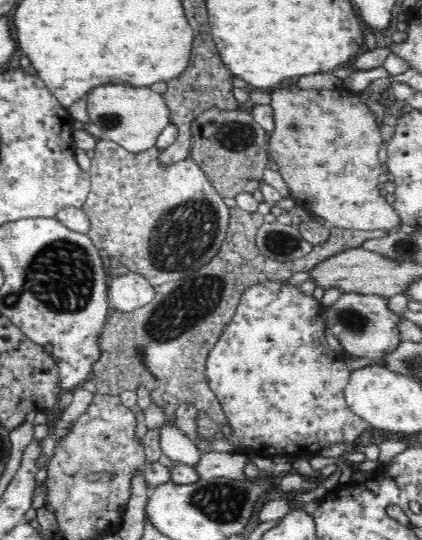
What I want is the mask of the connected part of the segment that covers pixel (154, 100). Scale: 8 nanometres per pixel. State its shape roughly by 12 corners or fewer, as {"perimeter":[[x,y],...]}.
{"perimeter":[[149,86],[86,95],[89,123],[130,152],[155,148],[170,122]]}

